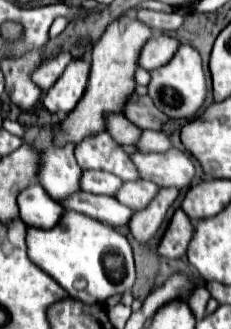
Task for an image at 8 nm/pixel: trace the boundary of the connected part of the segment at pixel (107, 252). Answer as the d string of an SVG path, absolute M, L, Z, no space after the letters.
M68 210L66 218L62 218L62 222L58 226L54 226L54 230L38 230L38 228L30 228L28 234L28 254L30 260L34 264L38 264L42 270L46 270L46 274L50 274L72 298L80 298L82 302L106 302L110 296L114 294L124 294L126 290L130 290L134 286L136 280L136 270L134 270L134 258L132 258L132 248L130 242L116 232L112 226L102 224L94 218L88 218L80 212Z

